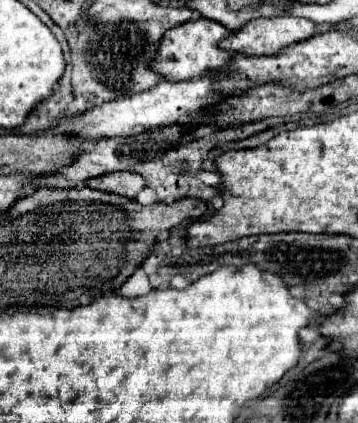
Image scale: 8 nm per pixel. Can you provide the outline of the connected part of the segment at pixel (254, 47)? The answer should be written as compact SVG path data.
M269 17L249 21L235 35L221 41L221 49L229 49L243 55L277 55L283 47L309 39L317 33L317 25L299 17Z

